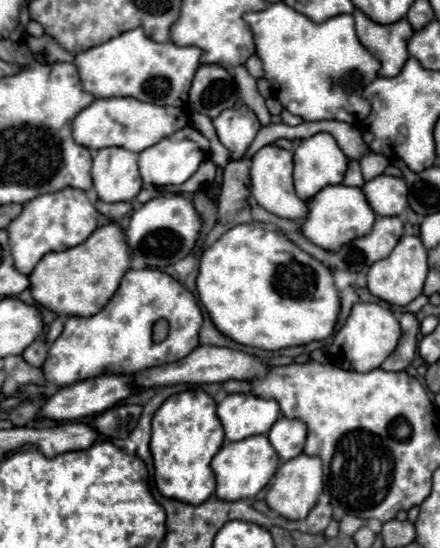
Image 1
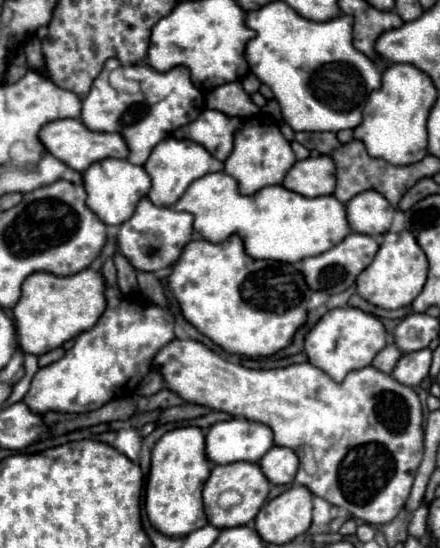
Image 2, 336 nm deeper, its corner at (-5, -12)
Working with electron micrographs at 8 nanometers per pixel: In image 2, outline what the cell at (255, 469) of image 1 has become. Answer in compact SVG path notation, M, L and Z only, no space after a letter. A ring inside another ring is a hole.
M234 462L234 464L214 466L212 472L210 472L210 478L204 484L204 512L206 512L206 518L216 528L244 526L244 524L248 524L250 520L256 518L258 510L262 508L262 504L264 504L264 500L268 496L268 490L270 490L270 482L262 474L260 466L254 464L254 462ZM224 490L236 490L236 492L240 492L244 496L244 502L238 504L238 506L234 506L234 508L230 508L230 510L222 510L216 502L218 502L218 496Z

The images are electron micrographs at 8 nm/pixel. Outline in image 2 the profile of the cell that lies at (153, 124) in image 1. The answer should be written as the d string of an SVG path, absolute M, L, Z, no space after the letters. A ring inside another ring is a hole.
M78 118L48 122L40 128L38 138L40 138L42 146L54 158L58 158L60 162L64 162L68 168L72 168L76 172L84 172L90 164L104 160L104 158L126 158L128 156L128 148L126 148L126 142L122 140L122 136L108 134L108 132L90 132Z

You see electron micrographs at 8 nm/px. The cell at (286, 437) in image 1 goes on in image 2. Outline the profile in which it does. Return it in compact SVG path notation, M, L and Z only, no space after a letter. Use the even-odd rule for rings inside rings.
M272 446L264 458L258 462L264 476L270 484L290 484L294 482L296 470L298 470L298 456L290 448Z

